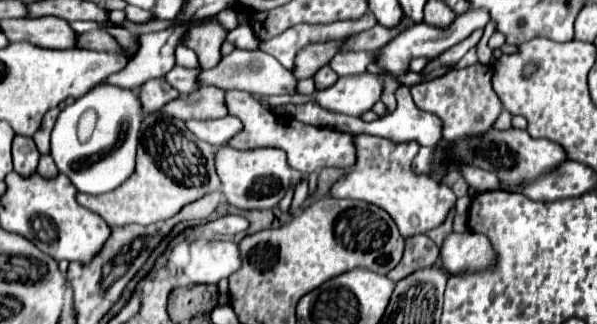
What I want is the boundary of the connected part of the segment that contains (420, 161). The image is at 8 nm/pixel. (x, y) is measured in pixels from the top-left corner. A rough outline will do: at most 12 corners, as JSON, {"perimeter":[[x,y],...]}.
{"perimeter":[[420,147],[412,161],[416,173],[430,175],[434,147]]}

